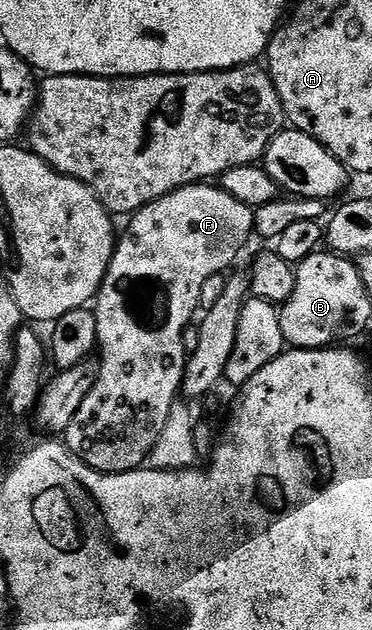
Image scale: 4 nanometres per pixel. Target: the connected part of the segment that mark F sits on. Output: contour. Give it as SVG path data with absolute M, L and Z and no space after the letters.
M193 185L190 187L179 187L177 191L172 191L168 195L163 195L160 199L155 199L153 203L147 203L139 211L135 212L127 220L128 228L122 231L116 244L116 252L112 255L112 260L108 266L108 272L104 278L104 284L100 286L100 293L94 300L94 314L96 317L96 341L98 344L98 362L100 372L98 381L90 393L86 393L86 401L82 401L82 409L74 413L74 421L70 421L67 431L63 432L62 439L69 451L77 455L87 467L94 468L107 475L117 475L143 468L148 462L148 455L154 448L154 443L158 439L162 427L170 415L173 402L181 394L180 383L184 380L184 365L186 362L186 352L184 350L184 331L193 322L192 314L197 314L200 298L202 297L202 285L210 281L210 277L224 275L229 270L228 266L240 255L240 250L244 247L248 235L253 234L252 215L240 215L242 201L237 201L231 197L218 185Z

